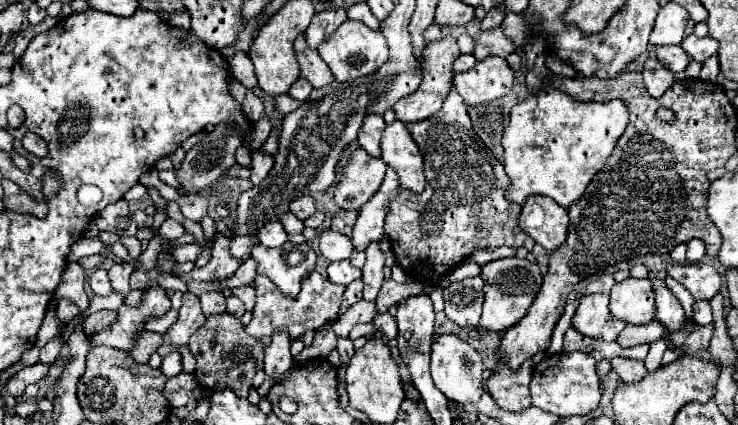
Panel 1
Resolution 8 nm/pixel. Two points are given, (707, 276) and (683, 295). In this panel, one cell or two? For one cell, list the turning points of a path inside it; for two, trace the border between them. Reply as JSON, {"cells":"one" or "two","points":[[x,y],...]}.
{"cells":"two","points":[[667,275],[681,283],[693,295],[696,301]]}

